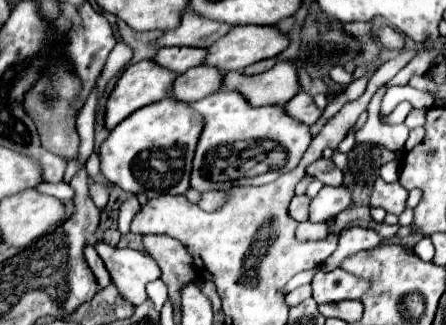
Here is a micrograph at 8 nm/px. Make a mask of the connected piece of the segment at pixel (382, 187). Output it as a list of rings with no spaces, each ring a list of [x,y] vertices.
[[[383,178],[375,180],[373,192],[371,192],[373,208],[383,208],[385,212],[399,216],[405,210],[405,200],[407,200],[407,190],[399,182],[387,184]]]

